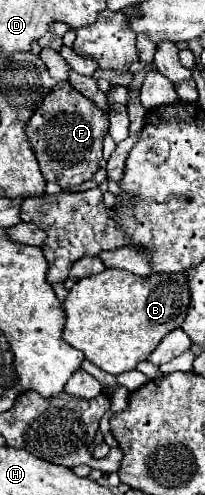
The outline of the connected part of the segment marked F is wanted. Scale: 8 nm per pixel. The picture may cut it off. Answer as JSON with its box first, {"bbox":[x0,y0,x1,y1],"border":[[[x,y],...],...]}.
{"bbox":[26,81,110,189],"border":[[[68,81],[56,83],[26,123],[26,135],[32,151],[36,153],[44,179],[58,183],[62,189],[90,181],[100,169],[102,141],[108,133],[108,125],[110,121],[104,109],[78,93]]]}

